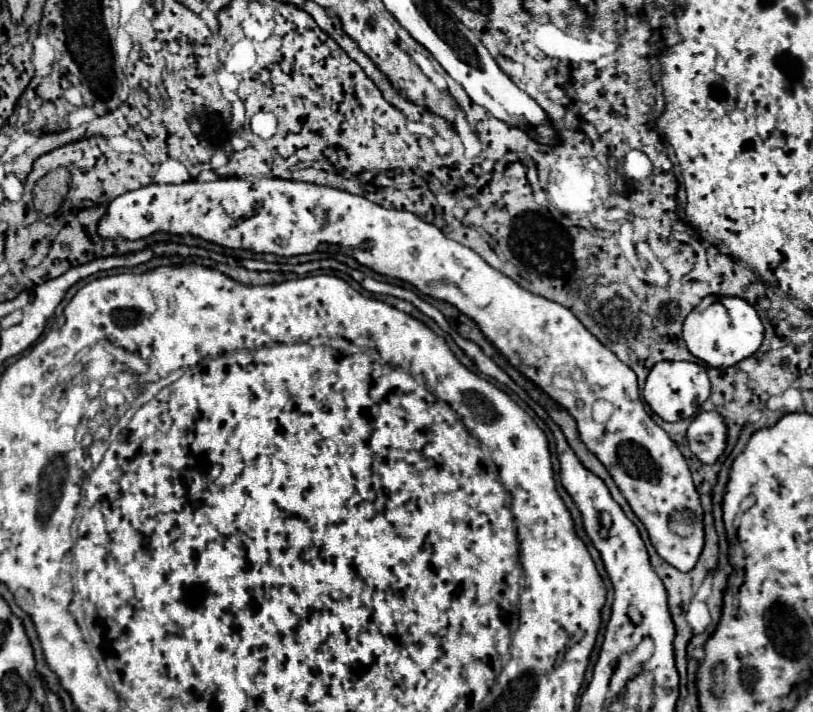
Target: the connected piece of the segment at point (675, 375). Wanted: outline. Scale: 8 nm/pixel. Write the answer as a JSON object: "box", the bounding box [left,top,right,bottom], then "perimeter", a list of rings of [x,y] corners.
{"box":[643,362,711,422],"perimeter":[[[659,362],[647,376],[643,398],[649,408],[665,422],[679,422],[685,418],[693,418],[701,410],[701,404],[709,398],[709,388],[711,386],[707,370],[703,366],[693,362]]]}

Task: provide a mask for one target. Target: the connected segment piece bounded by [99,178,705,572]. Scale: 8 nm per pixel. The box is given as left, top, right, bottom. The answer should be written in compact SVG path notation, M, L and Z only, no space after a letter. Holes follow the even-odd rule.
M221 178L215 182L149 184L145 188L117 196L107 206L105 216L99 220L101 238L139 240L155 232L167 232L173 236L197 236L225 248L251 250L257 254L275 254L285 258L311 252L345 254L377 274L411 282L421 294L453 304L459 312L469 316L479 326L483 336L509 360L511 366L515 366L523 376L527 376L553 402L563 406L575 418L583 444L591 454L599 458L601 464L605 464L621 494L627 498L631 510L645 524L657 554L681 572L689 572L695 566L705 542L703 508L699 504L699 494L693 486L689 466L677 444L645 412L645 406L639 398L635 372L627 364L623 364L609 348L605 348L575 318L569 308L523 290L515 280L491 268L471 248L451 238L445 238L437 226L423 222L411 212L389 210L363 196L355 196L331 186L317 186L283 178ZM595 400L607 400L613 404L615 410L607 424L599 424L593 420L591 406L595 404Z

